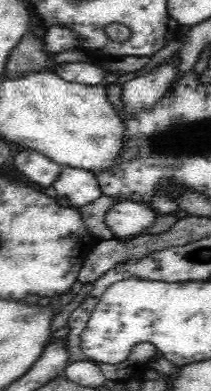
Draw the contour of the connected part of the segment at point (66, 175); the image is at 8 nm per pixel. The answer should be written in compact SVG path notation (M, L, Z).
M62 167L52 184L58 197L65 197L74 208L87 206L101 198L101 187L92 172L82 168Z

